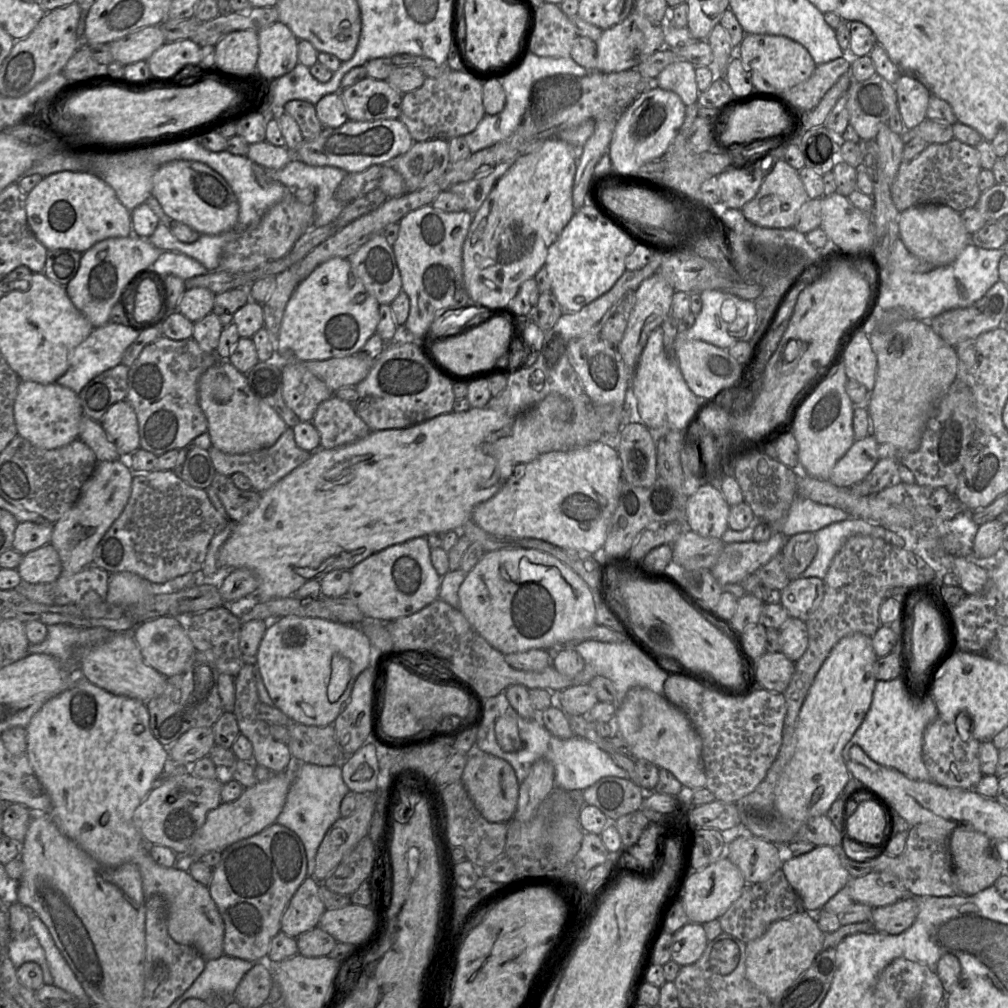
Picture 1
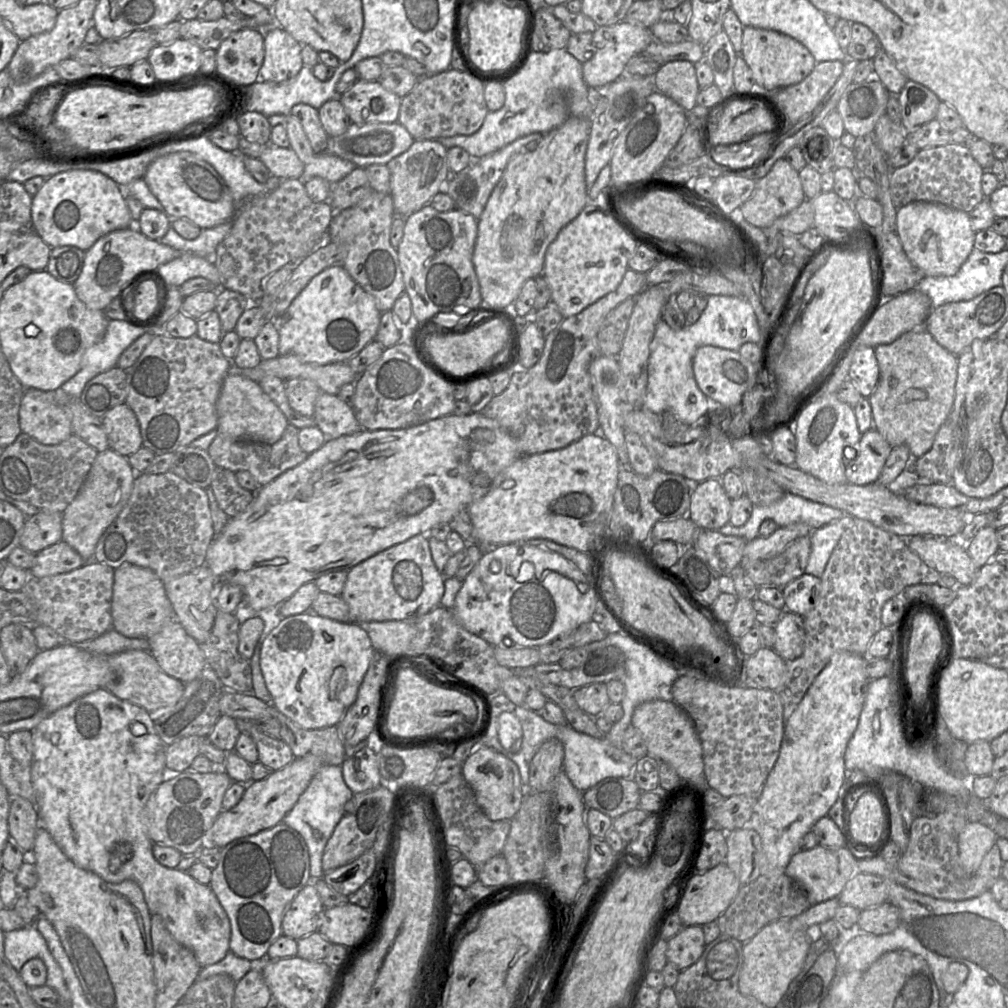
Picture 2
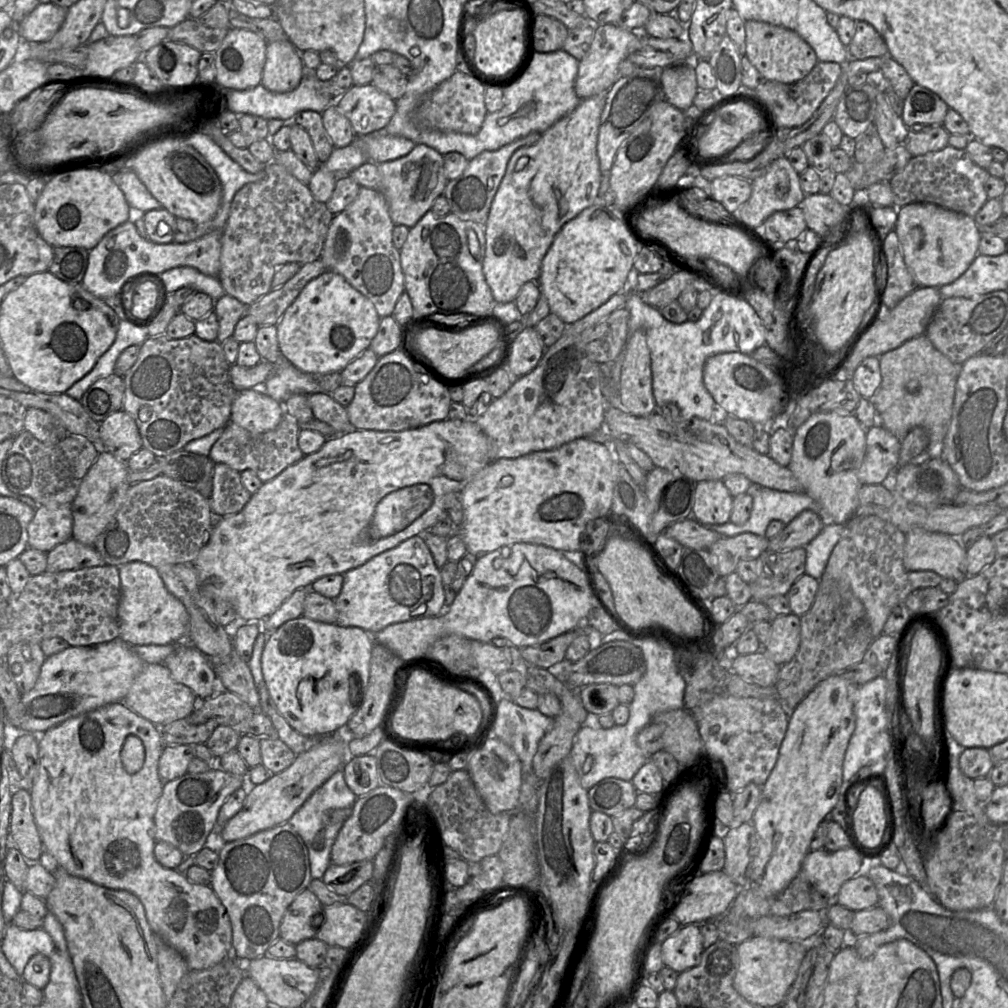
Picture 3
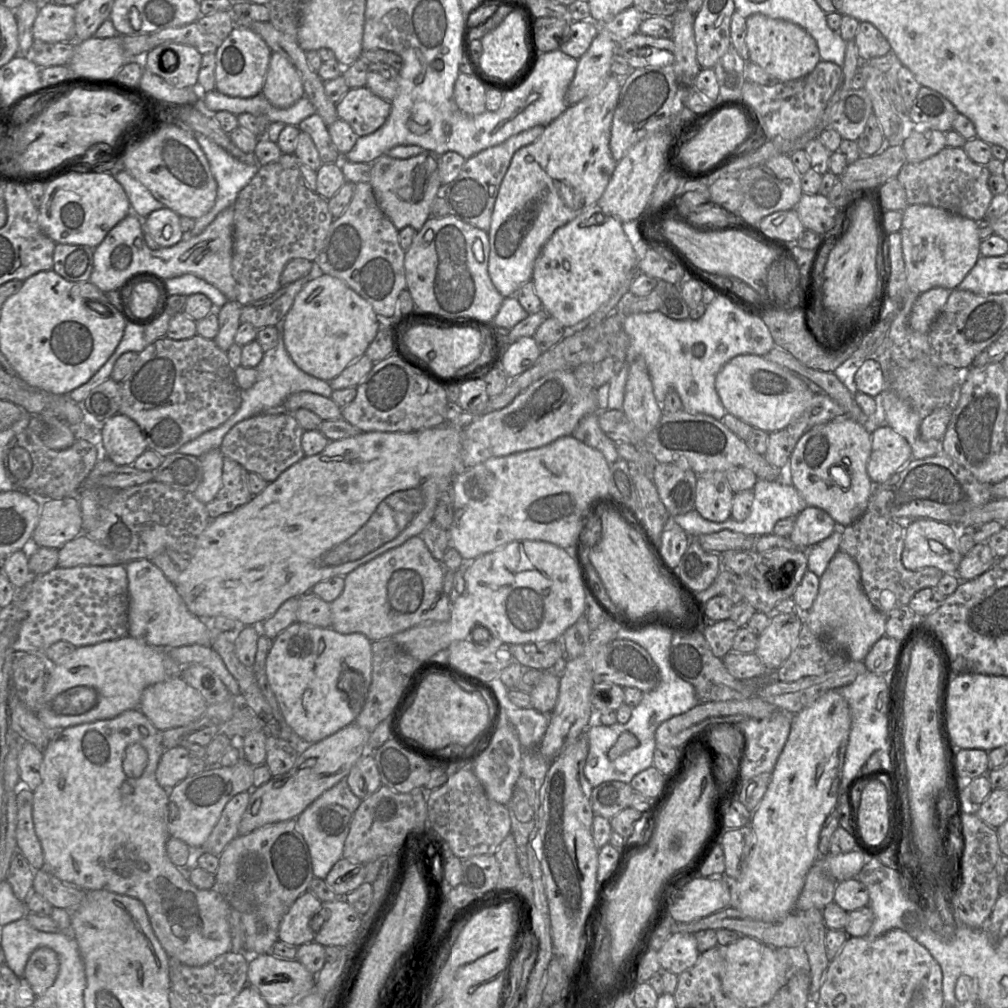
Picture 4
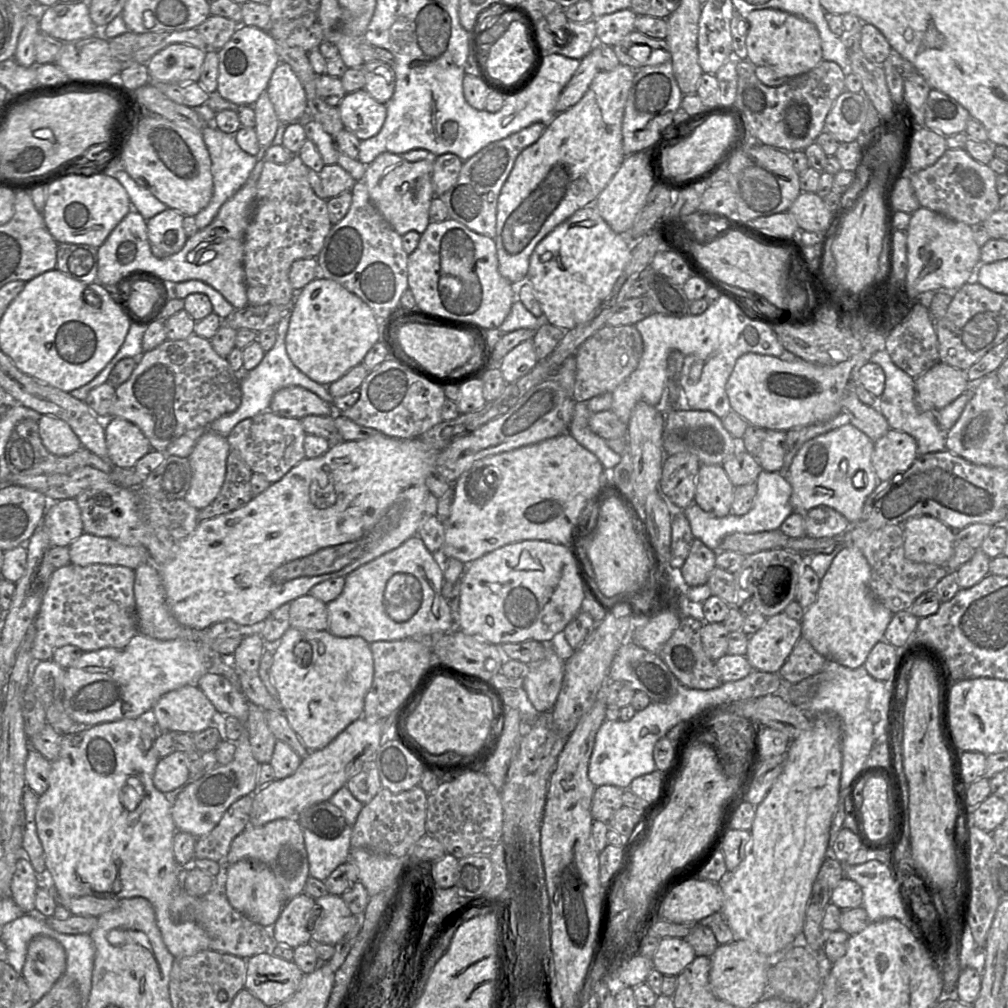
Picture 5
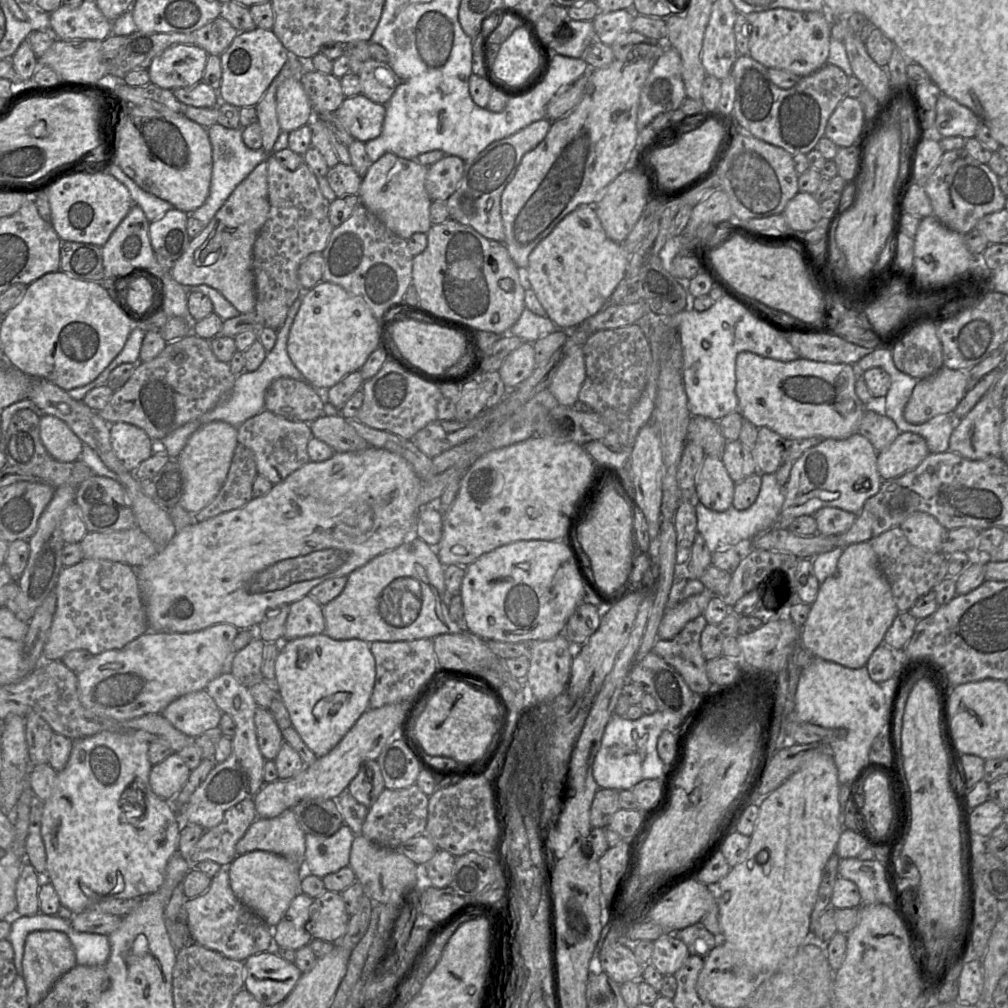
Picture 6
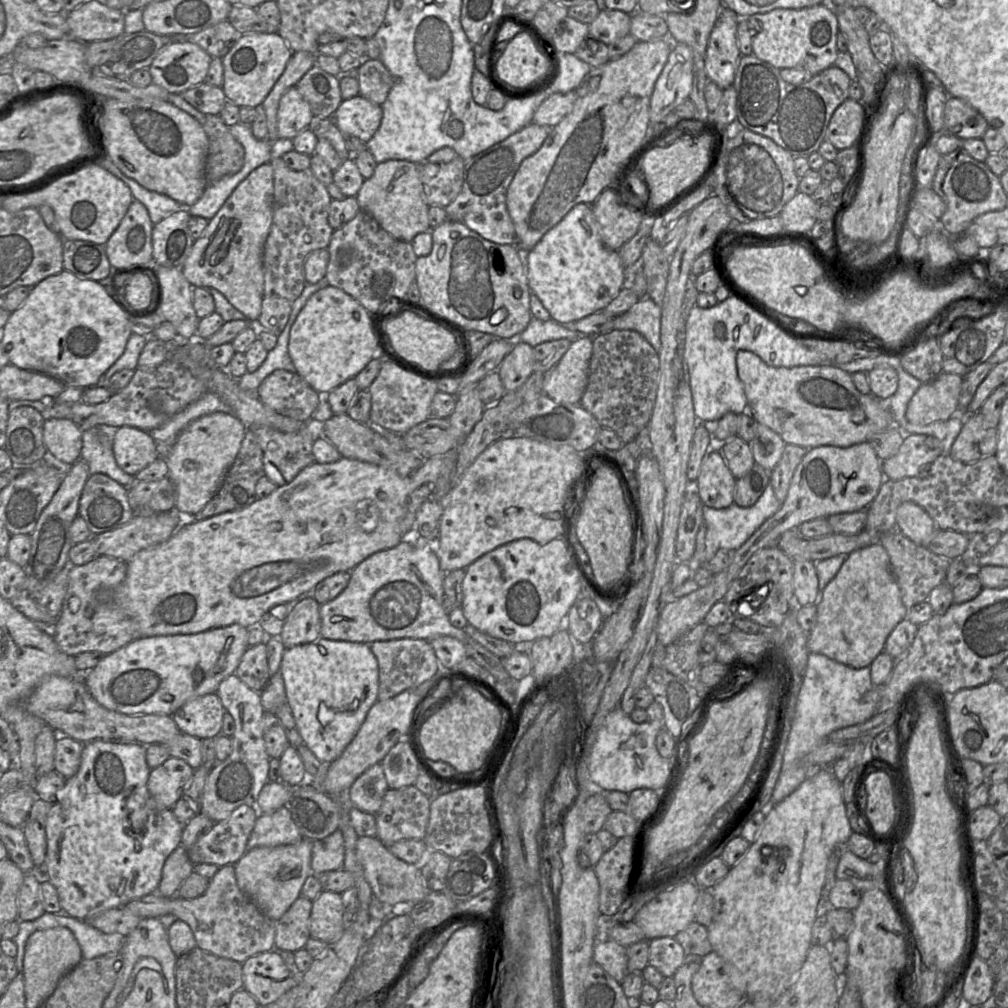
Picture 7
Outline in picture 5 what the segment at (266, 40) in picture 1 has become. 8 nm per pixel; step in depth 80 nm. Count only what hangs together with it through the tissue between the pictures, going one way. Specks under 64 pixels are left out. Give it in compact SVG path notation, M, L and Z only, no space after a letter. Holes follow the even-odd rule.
M280 62L273 71L266 92L281 124L297 123L307 113L307 98L304 88L292 70Z

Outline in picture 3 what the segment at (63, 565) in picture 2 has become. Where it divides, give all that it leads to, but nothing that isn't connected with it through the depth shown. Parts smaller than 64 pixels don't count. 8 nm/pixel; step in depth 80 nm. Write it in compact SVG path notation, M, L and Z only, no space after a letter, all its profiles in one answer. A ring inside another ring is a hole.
M69 539L47 552L46 573L78 570L105 565L101 554L93 545Z

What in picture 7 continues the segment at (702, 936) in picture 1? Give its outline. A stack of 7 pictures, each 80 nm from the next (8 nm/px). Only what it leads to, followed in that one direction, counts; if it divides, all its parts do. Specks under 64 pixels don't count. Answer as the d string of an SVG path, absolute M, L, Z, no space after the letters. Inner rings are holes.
M660 937L649 941L649 962L664 977L673 977L682 965L685 953L674 937Z

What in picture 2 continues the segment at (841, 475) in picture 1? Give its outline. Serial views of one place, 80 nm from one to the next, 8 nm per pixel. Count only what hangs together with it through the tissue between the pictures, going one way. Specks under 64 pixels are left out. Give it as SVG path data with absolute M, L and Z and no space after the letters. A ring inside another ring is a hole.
M876 429L863 433L854 459L845 466L847 483L868 485L878 481L892 446Z

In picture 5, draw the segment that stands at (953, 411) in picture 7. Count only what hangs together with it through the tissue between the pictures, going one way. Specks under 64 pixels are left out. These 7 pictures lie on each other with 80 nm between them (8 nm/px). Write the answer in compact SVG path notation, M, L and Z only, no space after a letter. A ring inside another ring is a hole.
M940 362L915 378L917 407L921 411L941 410L957 399L967 386L966 371Z

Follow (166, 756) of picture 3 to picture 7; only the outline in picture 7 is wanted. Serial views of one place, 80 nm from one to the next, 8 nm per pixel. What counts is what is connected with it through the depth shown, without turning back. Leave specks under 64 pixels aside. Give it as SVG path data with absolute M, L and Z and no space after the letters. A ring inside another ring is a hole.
M172 756L160 766L151 769L147 787L157 807L172 809L193 774L194 769L184 760Z

